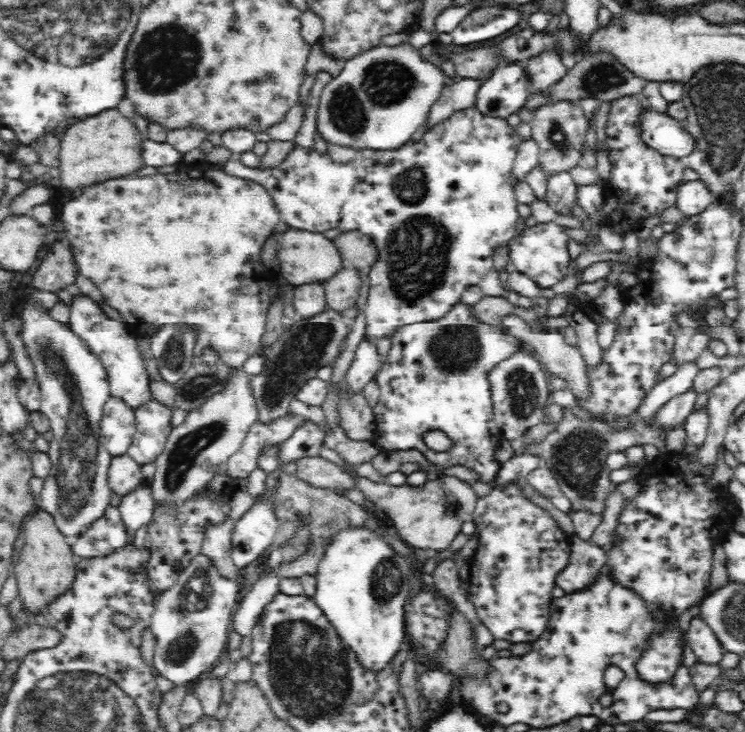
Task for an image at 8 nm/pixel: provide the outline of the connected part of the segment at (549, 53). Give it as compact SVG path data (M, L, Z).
M548 48L540 52L538 56L526 59L524 65L531 80L531 94L538 90L546 90L554 82L562 80L568 70L562 63L559 51L553 48Z

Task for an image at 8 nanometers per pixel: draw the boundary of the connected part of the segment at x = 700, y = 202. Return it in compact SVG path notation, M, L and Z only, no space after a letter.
M700 178L690 179L678 187L676 206L688 217L700 214L714 200L715 196L709 189L708 182Z

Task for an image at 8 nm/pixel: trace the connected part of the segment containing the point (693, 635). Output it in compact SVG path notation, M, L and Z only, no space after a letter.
M700 614L690 620L686 632L687 644L690 645L699 662L716 665L723 659L725 650L721 642Z

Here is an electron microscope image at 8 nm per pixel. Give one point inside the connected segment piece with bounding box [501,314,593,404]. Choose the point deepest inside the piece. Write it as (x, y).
(558, 358)

